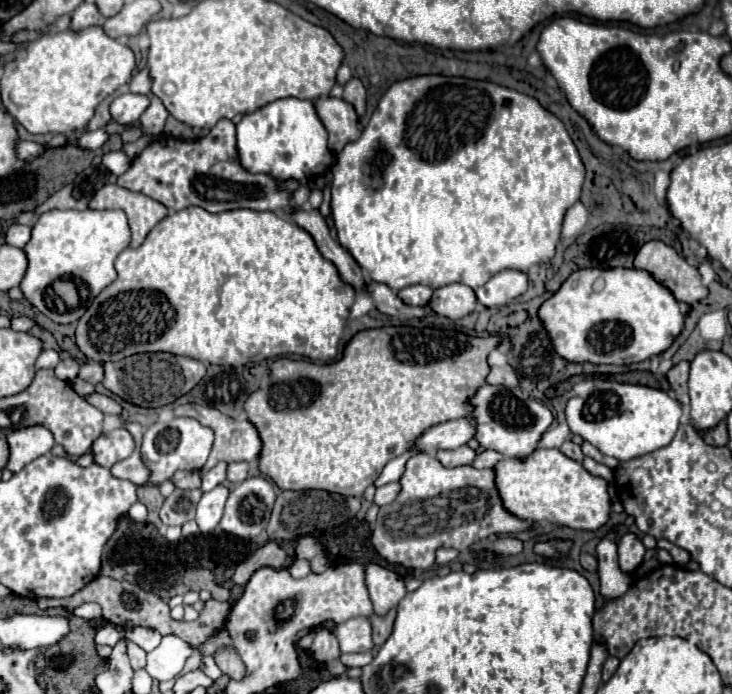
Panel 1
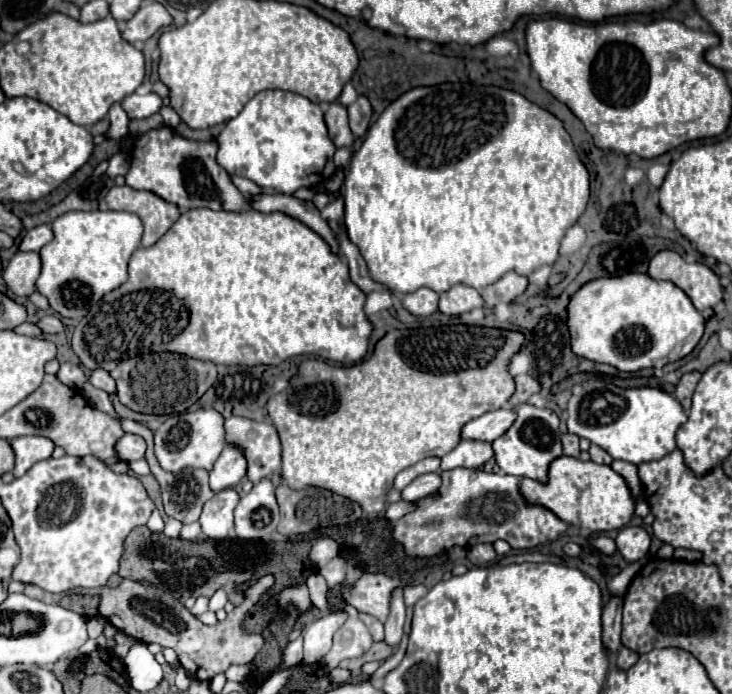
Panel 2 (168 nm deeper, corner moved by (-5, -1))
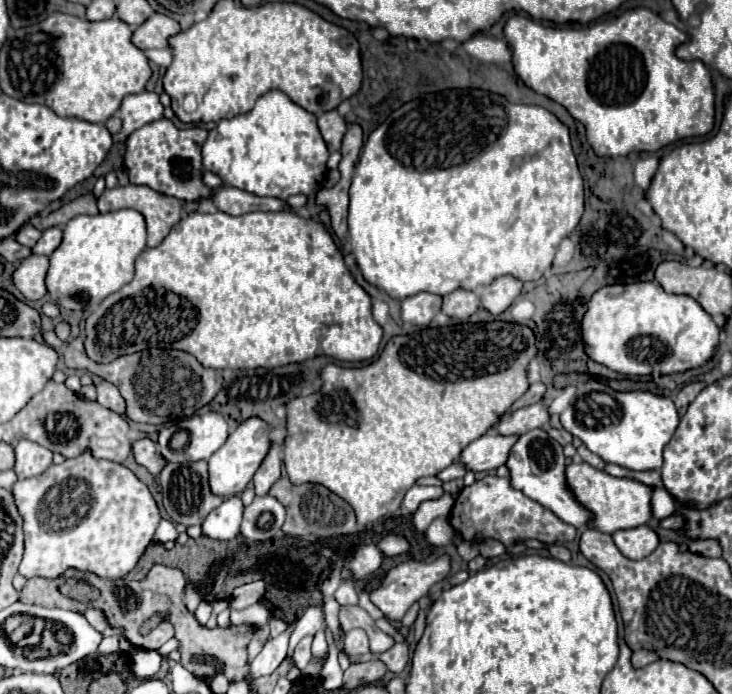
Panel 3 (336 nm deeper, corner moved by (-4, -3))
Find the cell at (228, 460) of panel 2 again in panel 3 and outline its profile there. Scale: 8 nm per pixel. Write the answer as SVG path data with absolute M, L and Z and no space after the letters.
M248 417L246 421L242 421L228 437L228 441L208 459L208 471L210 471L210 487L214 495L220 497L232 497L232 495L240 495L248 483L252 481L254 473L258 471L260 463L264 461L264 457L268 455L272 445L270 439L270 427L266 421L262 421L260 417Z

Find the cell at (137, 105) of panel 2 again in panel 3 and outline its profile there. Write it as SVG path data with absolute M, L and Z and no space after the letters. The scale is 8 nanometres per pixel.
M142 91L138 95L126 95L120 107L122 117L122 131L114 135L114 141L124 141L132 131L140 129L146 123L158 121L164 117L164 107L158 101L158 93Z

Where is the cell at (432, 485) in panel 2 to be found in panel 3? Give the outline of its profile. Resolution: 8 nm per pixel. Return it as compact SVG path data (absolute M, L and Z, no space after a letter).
M452 463L448 469L444 469L438 477L442 481L450 481L450 479L462 479L468 473L468 469L462 463Z

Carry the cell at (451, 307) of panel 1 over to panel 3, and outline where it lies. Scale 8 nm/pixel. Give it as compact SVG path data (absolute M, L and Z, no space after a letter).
M458 289L458 291L448 293L448 295L444 297L442 313L450 315L450 317L466 319L466 317L470 317L478 307L480 307L480 299L476 297L476 293L472 293L472 291L464 291L464 289Z

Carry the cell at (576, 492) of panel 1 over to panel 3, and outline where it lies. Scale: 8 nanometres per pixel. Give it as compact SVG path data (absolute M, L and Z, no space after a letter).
M572 463L566 467L566 479L570 481L570 489L582 505L586 505L594 513L594 527L602 533L614 533L618 529L632 529L648 523L652 517L650 497L652 489L634 479L618 479L608 475L606 471L598 471L588 463Z

